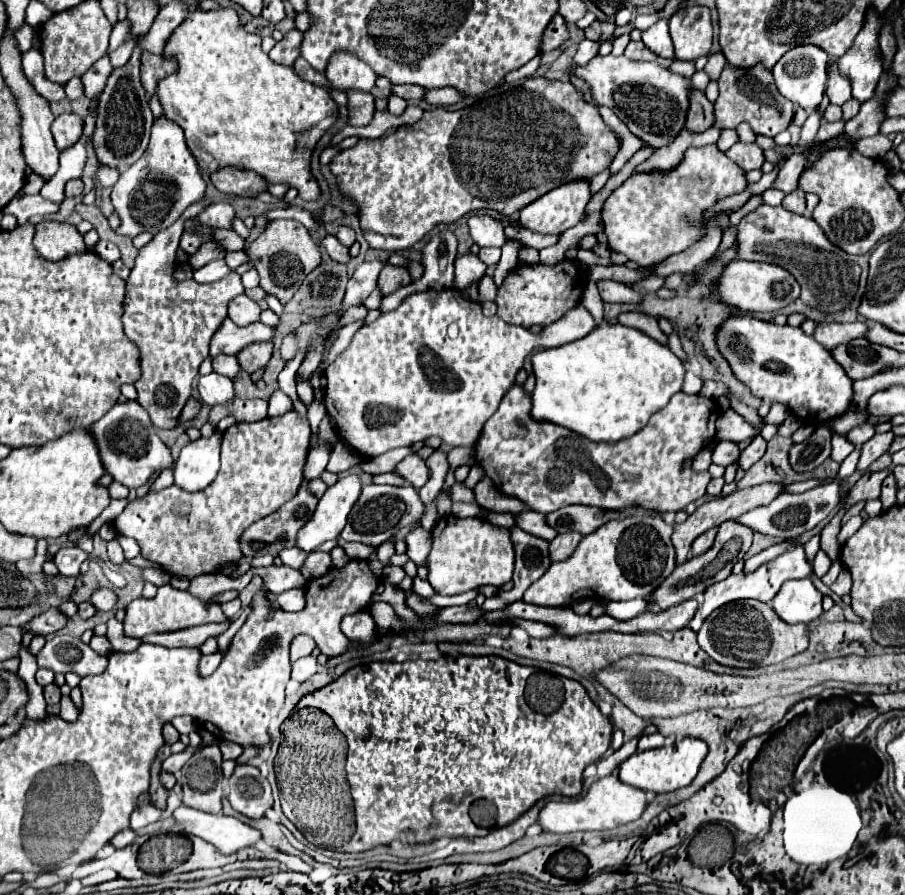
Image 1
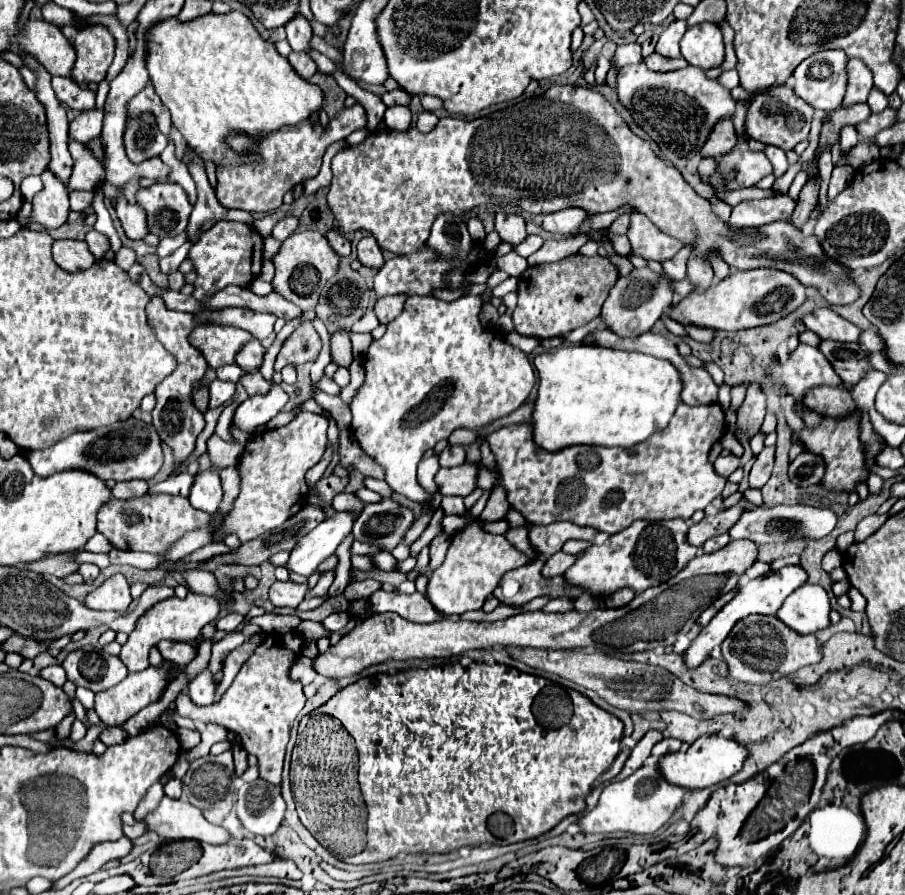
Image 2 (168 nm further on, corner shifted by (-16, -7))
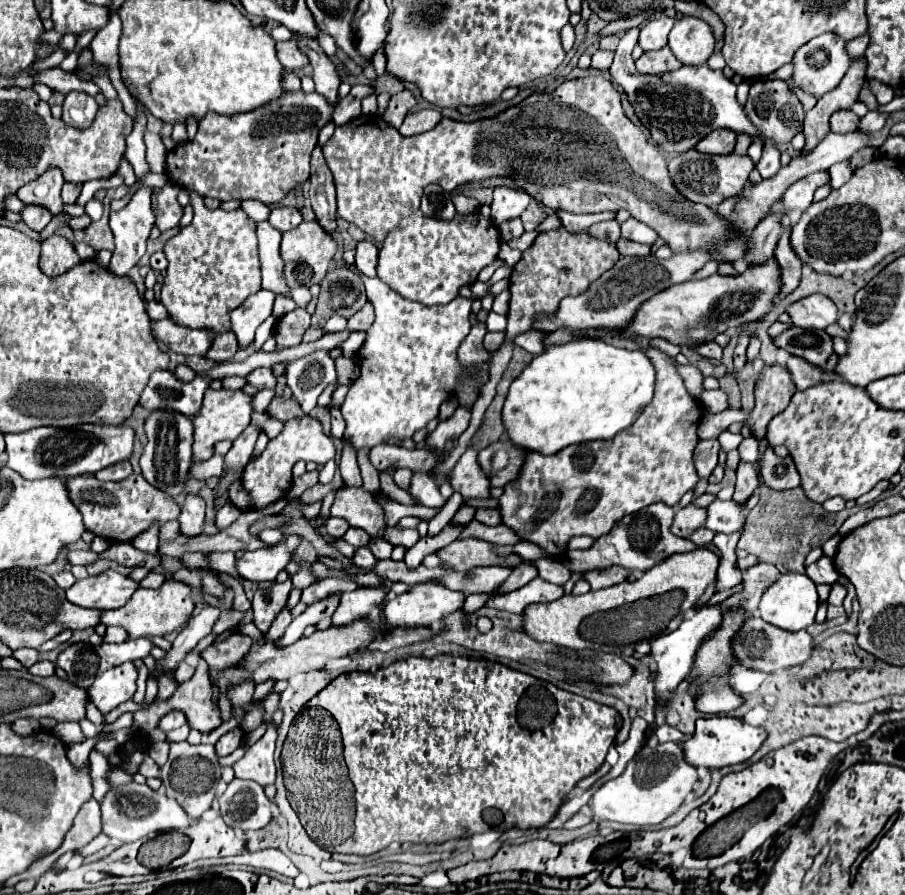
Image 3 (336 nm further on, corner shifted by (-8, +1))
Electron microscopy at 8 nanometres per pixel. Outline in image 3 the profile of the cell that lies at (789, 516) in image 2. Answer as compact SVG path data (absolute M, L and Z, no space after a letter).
M714 499L708 507L708 517L704 527L708 527L714 533L736 533L744 527L746 521L746 511L742 505L734 501L722 501Z

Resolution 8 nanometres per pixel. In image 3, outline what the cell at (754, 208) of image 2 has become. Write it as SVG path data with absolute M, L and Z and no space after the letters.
M818 171L818 173L812 173L812 175L808 175L808 177L804 177L804 179L792 183L792 185L786 189L786 193L784 193L782 201L780 201L780 207L782 207L782 209L790 209L790 211L794 211L794 209L796 209L796 211L808 209L808 205L812 203L814 191L816 191L818 187L826 185L828 181L830 181L830 173L828 173L828 171Z

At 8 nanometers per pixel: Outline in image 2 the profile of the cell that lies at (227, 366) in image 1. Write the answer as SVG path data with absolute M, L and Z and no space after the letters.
M260 371L256 373L244 373L240 377L240 383L242 387L246 389L246 393L252 397L252 395L266 395L270 391L270 383L262 377Z

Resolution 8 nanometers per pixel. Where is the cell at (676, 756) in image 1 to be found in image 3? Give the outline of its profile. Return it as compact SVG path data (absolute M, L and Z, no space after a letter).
M708 717L696 721L696 733L692 739L684 741L684 753L688 763L696 767L708 767L708 769L720 769L726 765L736 765L742 761L748 761L766 741L766 729L748 725L736 717Z

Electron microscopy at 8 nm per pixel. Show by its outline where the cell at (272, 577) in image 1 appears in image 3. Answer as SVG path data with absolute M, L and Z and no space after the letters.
M286 579L284 583L272 583L270 589L258 589L254 593L254 599L252 599L254 625L262 631L262 635L268 633L276 615L286 607L290 589L292 589L292 581Z

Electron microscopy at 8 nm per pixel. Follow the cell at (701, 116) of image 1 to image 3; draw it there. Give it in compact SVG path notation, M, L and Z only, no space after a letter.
M716 129L696 145L696 151L708 155L728 155L734 151L734 145L736 133L732 133L730 129Z

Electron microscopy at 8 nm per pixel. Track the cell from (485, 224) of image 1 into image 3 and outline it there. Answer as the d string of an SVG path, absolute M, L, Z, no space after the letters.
M508 185L496 187L492 201L492 221L500 225L508 219L518 217L528 207L530 201L532 197L520 187L508 187Z

